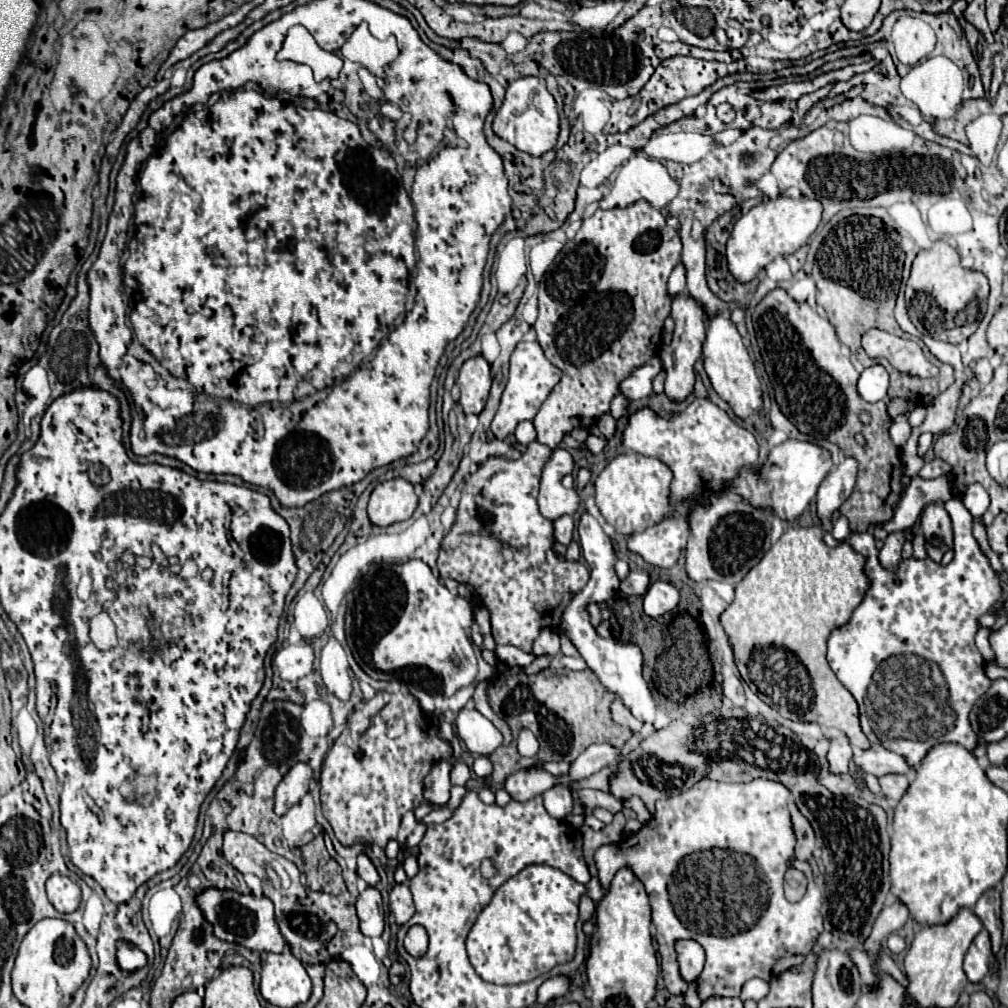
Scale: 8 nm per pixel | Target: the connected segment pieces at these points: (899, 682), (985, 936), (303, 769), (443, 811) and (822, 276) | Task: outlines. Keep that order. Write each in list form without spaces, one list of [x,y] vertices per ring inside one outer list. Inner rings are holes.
[[[952,498],[944,506],[954,526],[954,560],[944,568],[930,558],[908,558],[902,560],[896,570],[888,570],[878,560],[878,548],[872,534],[862,532],[850,536],[852,548],[866,558],[864,574],[870,580],[870,588],[852,618],[844,626],[834,628],[828,638],[830,668],[858,702],[862,732],[870,742],[878,742],[886,750],[898,752],[912,768],[916,768],[926,752],[938,742],[958,742],[970,752],[982,744],[982,738],[970,728],[970,708],[992,684],[984,672],[984,658],[974,644],[974,636],[980,628],[980,616],[990,612],[1002,598],[1000,578],[974,540],[972,516],[961,500]]]
[[[982,930],[970,950],[966,952],[966,958],[964,958],[964,972],[968,976],[970,982],[982,982],[984,976],[988,974],[988,966],[990,966],[990,960],[992,960],[992,944],[990,944],[990,934],[986,930]]]
[[[298,762],[290,772],[282,778],[276,788],[276,814],[282,816],[288,808],[298,804],[308,792],[308,784],[312,780],[312,768],[304,762]]]
[[[438,808],[438,810],[432,810],[428,816],[422,818],[424,824],[442,824],[450,818],[450,808]]]
[[[848,216],[830,228],[818,248],[816,268],[812,270],[818,288],[816,300],[826,310],[838,338],[854,352],[864,352],[860,338],[870,328],[882,328],[890,334],[908,338],[894,318],[894,304],[906,258],[900,240],[902,236],[880,218]]]

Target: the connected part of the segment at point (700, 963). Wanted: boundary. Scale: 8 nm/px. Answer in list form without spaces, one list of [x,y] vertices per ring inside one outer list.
[[[678,940],[676,952],[678,952],[682,980],[686,980],[686,982],[696,980],[704,968],[704,960],[706,960],[704,948],[696,940]]]

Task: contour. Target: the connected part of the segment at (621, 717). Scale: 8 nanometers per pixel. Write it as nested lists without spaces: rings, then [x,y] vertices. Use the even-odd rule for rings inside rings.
[[[614,700],[610,708],[612,708],[612,718],[614,718],[618,724],[628,726],[628,728],[632,728],[632,730],[640,730],[640,728],[642,728],[642,722],[636,720],[636,718],[630,714],[630,710],[628,710],[620,700]]]

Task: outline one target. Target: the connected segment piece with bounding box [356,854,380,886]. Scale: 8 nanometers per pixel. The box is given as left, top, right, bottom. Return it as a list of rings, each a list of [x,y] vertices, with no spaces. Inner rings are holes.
[[[360,854],[360,856],[358,856],[358,870],[356,870],[356,872],[358,872],[360,878],[364,878],[370,886],[376,886],[378,880],[380,880],[380,876],[378,876],[372,860],[370,860],[366,854]]]

